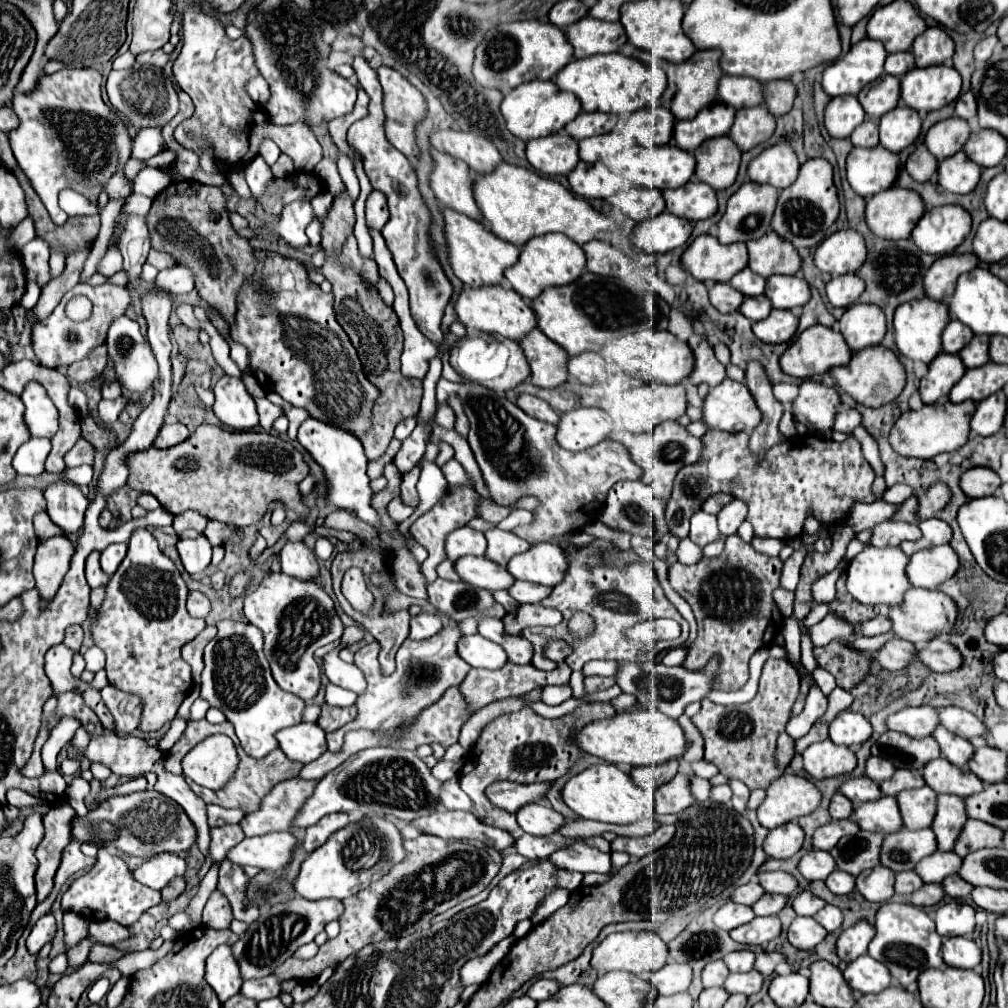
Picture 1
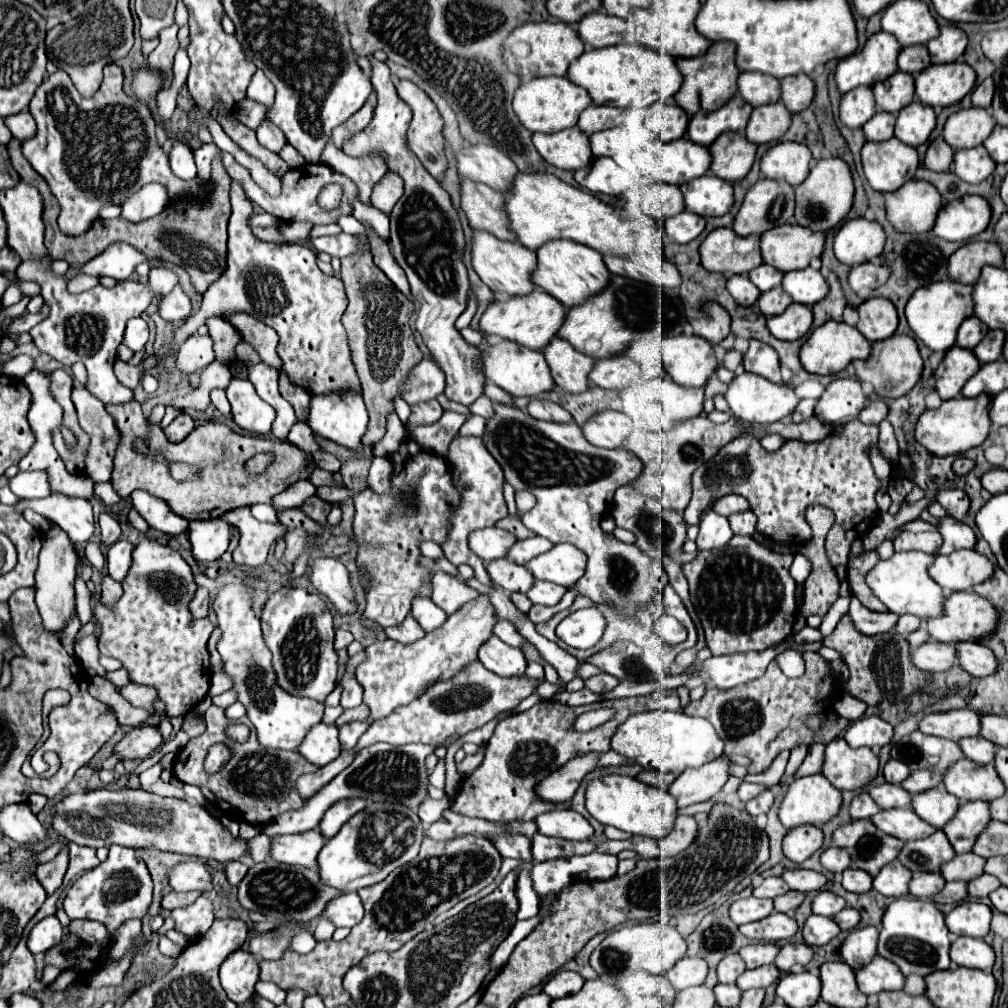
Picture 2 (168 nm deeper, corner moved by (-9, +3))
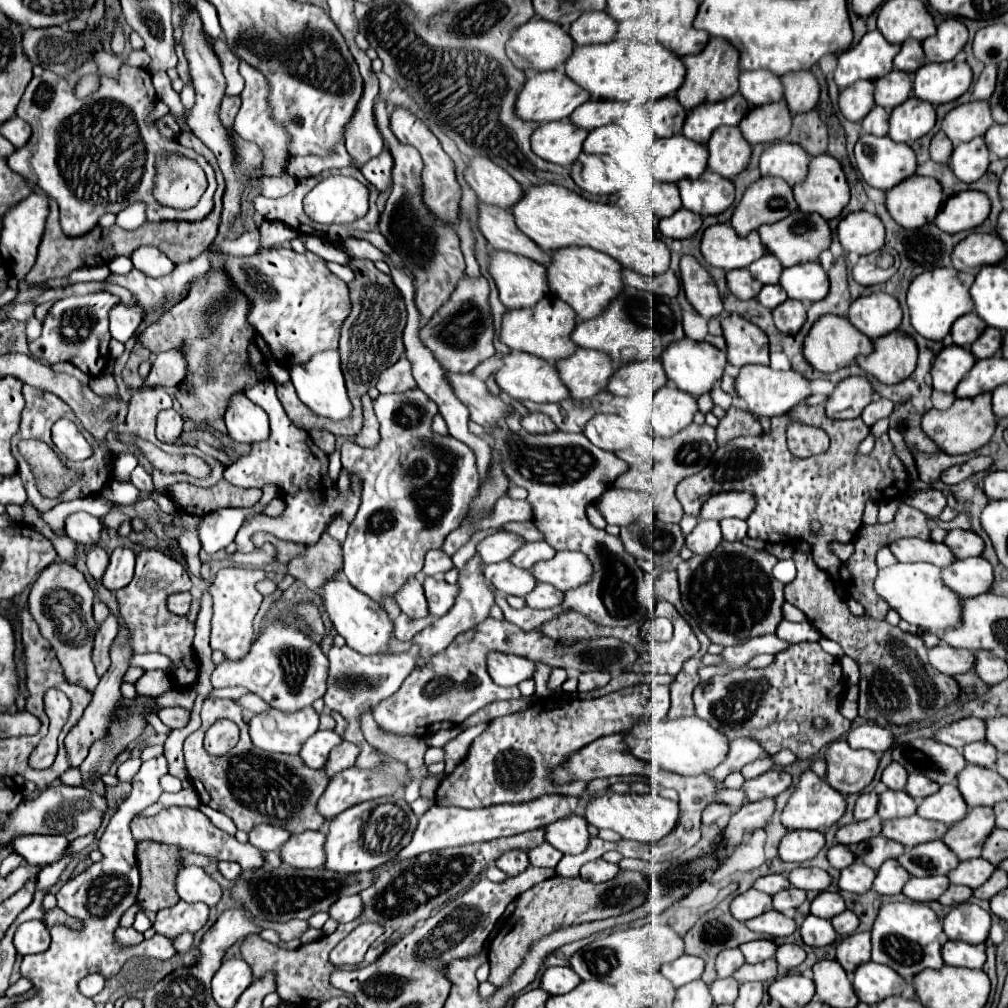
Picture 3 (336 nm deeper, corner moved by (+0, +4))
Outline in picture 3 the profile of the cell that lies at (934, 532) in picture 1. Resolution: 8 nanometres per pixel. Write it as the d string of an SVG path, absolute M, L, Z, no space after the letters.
M951 530L945 538L945 544L953 550L957 558L981 556L985 550L985 542L971 530Z

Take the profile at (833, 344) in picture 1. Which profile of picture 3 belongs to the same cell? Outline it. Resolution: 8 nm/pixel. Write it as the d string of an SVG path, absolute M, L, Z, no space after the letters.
M827 314L827 316L821 316L811 332L807 334L805 338L805 358L807 362L817 368L819 372L837 372L841 368L845 368L849 362L853 362L857 356L867 356L875 350L873 346L873 340L867 338L863 332L859 332L855 326L851 326L851 322L843 316L835 316L835 314Z

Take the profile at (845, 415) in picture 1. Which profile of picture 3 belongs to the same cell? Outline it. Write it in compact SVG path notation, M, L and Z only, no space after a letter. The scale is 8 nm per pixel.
M877 398L877 400L873 400L873 402L863 410L861 418L863 418L863 422L865 422L867 426L873 426L877 420L889 418L891 412L893 412L893 402L887 400L887 398Z

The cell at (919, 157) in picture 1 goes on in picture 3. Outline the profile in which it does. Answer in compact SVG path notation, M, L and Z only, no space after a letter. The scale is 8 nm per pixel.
M937 132L931 140L931 160L935 162L947 162L953 152L953 144L947 138L945 132Z

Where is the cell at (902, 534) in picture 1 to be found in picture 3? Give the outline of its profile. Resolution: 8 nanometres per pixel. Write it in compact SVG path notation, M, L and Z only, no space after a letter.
M903 538L893 542L891 552L899 562L929 562L939 568L945 568L955 562L953 552L939 542L919 540L919 538Z

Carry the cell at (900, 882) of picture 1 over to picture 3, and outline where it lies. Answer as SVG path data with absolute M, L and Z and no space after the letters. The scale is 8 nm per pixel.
M927 876L927 878L911 878L903 894L913 900L913 902L933 902L939 900L943 890L949 888L949 878L947 876Z

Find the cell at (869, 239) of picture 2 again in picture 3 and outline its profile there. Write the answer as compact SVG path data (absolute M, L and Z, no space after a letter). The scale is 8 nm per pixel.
M859 210L847 214L837 228L841 246L845 252L855 252L859 256L881 250L885 244L885 226L877 214Z

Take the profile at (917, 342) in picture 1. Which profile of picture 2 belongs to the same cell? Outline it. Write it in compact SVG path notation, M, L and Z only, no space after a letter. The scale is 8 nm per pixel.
M952 281L932 283L932 287L916 289L906 305L906 319L914 335L930 351L948 351L956 343L956 331L964 319L972 315L972 287Z

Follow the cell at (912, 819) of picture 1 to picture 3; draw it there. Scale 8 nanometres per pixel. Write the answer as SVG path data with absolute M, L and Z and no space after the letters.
M955 784L941 786L939 792L927 796L923 802L919 802L917 814L929 820L947 822L953 826L955 822L961 822L969 812L969 806L965 804L959 788Z

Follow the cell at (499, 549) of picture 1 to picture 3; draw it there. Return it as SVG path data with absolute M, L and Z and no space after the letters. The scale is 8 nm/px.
M527 542L519 552L511 556L511 562L519 568L531 570L537 562L549 560L551 556L555 556L555 550L547 546L547 542Z

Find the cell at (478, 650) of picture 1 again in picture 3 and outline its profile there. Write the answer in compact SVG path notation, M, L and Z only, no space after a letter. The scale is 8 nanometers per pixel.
M501 652L489 654L487 666L489 666L489 676L499 686L517 686L519 682L533 678L537 670L535 662L513 654L501 654Z

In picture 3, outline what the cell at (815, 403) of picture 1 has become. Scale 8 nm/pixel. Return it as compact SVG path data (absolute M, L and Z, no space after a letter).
M851 376L837 384L825 408L829 418L859 418L863 408L873 400L871 382L863 376Z

